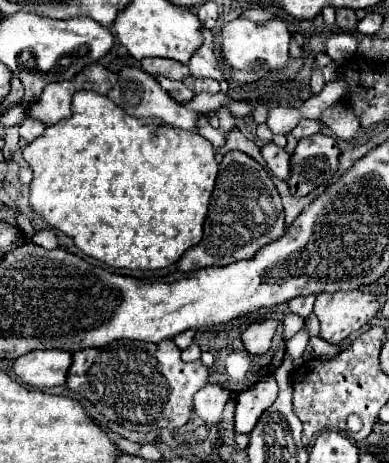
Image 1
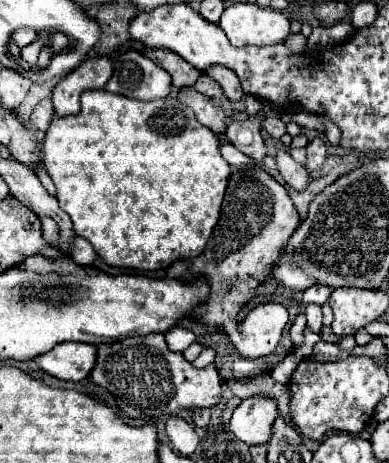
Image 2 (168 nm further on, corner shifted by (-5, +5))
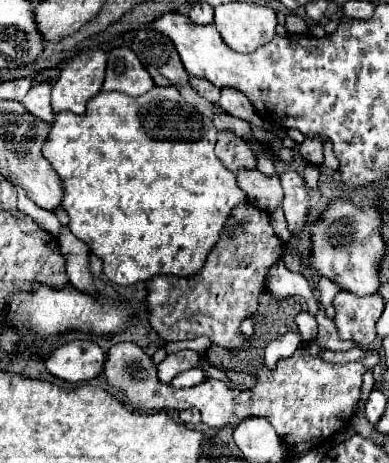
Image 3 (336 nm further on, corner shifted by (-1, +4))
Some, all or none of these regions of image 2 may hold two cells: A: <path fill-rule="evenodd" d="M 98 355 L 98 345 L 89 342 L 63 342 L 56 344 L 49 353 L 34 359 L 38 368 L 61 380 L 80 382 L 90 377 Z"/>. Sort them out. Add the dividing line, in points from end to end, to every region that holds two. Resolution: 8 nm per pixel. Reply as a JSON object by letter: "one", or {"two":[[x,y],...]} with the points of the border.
{"A":"one"}

